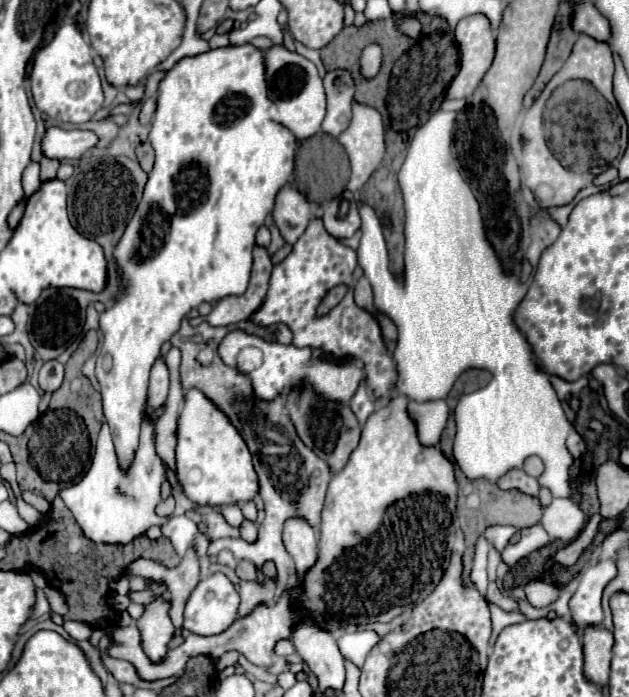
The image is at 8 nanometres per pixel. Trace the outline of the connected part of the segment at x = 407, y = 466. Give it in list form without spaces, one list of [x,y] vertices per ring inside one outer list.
[[[394,396],[388,400],[384,408],[374,412],[368,422],[362,428],[360,442],[356,450],[352,452],[348,464],[340,474],[336,474],[326,492],[324,508],[320,514],[320,546],[318,546],[318,560],[316,564],[304,574],[302,590],[292,604],[290,590],[286,590],[278,602],[274,604],[258,604],[254,610],[244,616],[236,618],[230,628],[216,636],[198,636],[190,634],[178,648],[170,650],[162,664],[152,664],[148,656],[144,654],[140,640],[138,646],[116,646],[110,648],[112,656],[134,656],[134,668],[138,670],[138,676],[144,680],[158,680],[168,678],[174,674],[180,674],[186,666],[186,662],[192,656],[212,656],[218,658],[228,650],[236,650],[244,654],[252,664],[258,666],[270,666],[274,656],[274,646],[278,640],[290,640],[292,628],[302,618],[310,618],[318,628],[324,628],[328,632],[336,632],[338,628],[346,626],[358,626],[358,624],[370,624],[370,622],[390,622],[394,616],[400,616],[422,602],[426,598],[426,592],[430,594],[436,584],[442,578],[442,568],[448,566],[450,554],[456,546],[458,536],[458,518],[456,518],[456,494],[458,484],[454,480],[454,466],[452,462],[442,454],[438,446],[424,448],[416,438],[416,426],[414,420],[406,412],[408,398],[406,396]]]

